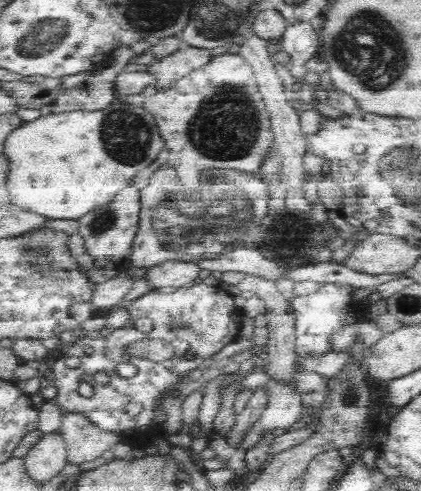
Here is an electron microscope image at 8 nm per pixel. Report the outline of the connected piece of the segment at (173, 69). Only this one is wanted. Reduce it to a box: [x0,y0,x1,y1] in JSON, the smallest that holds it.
[142,46,211,88]

